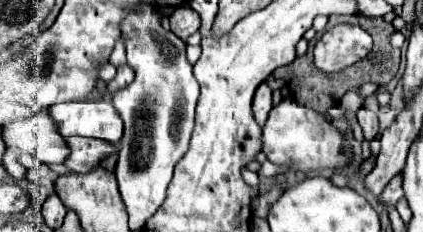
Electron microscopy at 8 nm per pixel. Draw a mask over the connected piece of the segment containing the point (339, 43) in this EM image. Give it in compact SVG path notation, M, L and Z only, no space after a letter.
M341 23L337 27L333 27L329 33L323 33L321 39L315 45L315 65L325 71L325 73L335 73L341 71L357 61L361 61L371 49L371 37L369 33L365 33L359 25L347 25Z

